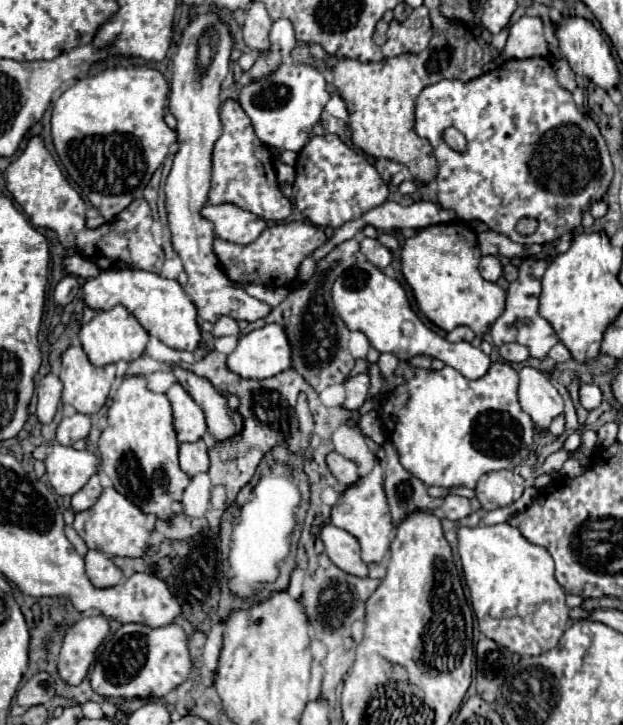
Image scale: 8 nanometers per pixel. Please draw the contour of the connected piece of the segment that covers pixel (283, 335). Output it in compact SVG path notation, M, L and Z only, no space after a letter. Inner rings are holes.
M267 324L263 328L257 328L241 336L237 348L227 356L227 366L231 372L243 378L261 380L261 378L271 378L281 374L283 370L291 368L291 344L287 344L287 332L283 332L283 326L279 324Z

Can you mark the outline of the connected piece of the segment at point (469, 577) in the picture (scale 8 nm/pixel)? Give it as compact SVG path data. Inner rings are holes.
M507 522L495 524L495 526L475 526L475 528L459 526L457 538L459 538L457 550L461 556L463 574L465 574L465 582L469 586L471 604L473 604L473 610L477 616L479 630L487 638L495 640L497 644L505 646L507 650L511 650L515 654L539 656L539 654L555 648L555 644L559 642L559 638L563 636L563 632L567 628L569 608L565 606L565 592L553 576L551 554L545 548L527 542L521 536L521 532Z

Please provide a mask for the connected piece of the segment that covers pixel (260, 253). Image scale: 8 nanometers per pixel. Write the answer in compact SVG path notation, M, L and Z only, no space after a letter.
M285 222L279 224L279 228L267 228L263 232L263 244L239 246L217 238L213 242L213 252L233 282L285 286L295 278L301 260L309 256L315 248L319 248L325 240L327 240L325 232L309 222Z

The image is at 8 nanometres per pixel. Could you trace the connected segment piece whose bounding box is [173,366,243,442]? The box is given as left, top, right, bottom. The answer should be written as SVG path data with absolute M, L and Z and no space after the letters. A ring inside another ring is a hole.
M181 366L173 368L173 376L177 382L191 394L191 398L203 408L209 432L213 434L215 442L221 442L237 432L241 432L241 416L237 410L227 410L227 398L217 392L205 378L193 374L191 370L185 370Z

